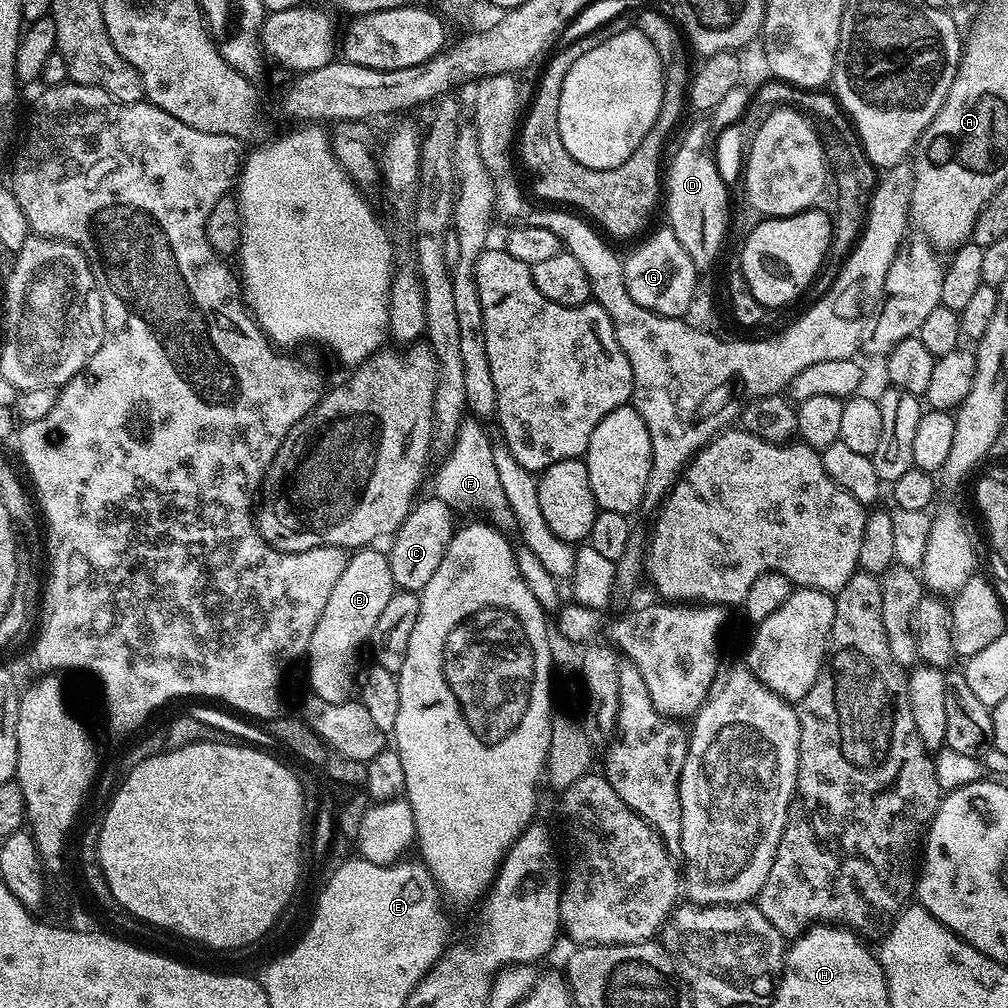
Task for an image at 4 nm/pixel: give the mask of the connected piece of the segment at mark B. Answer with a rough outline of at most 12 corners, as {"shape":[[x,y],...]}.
{"shape":[[376,546],[349,555],[310,634],[311,695],[341,704],[358,684],[397,590]]}

